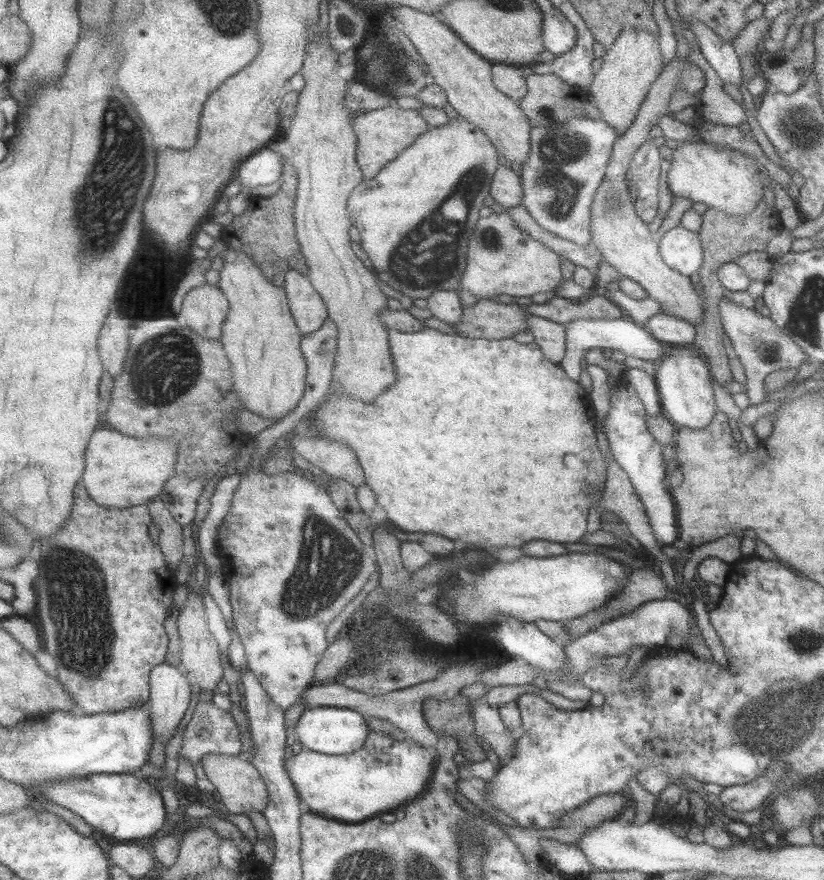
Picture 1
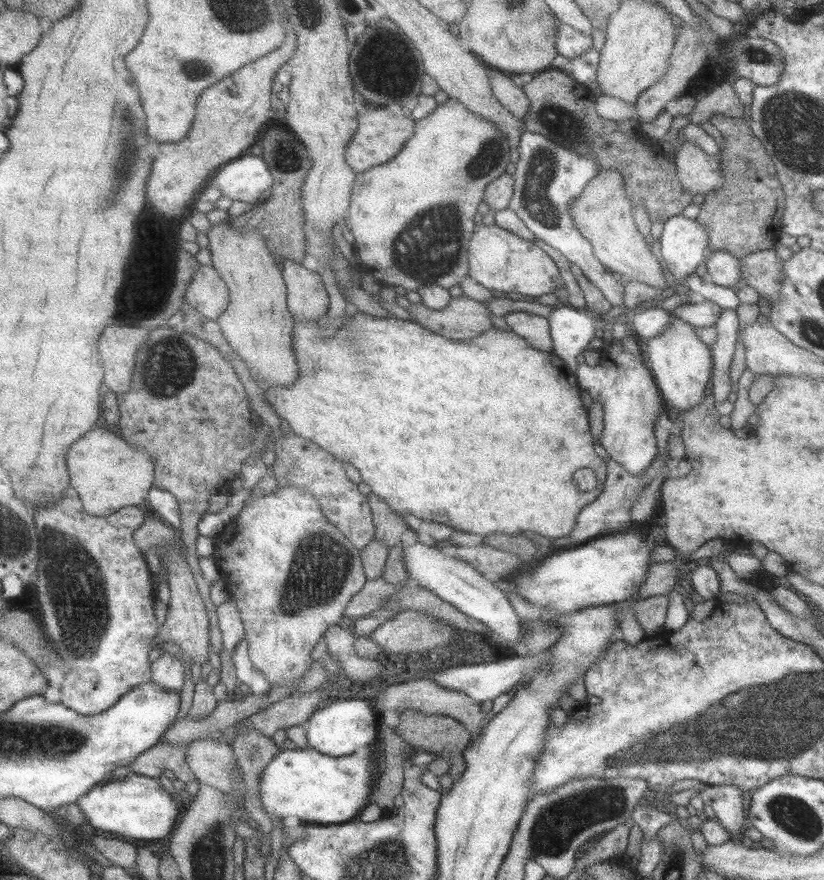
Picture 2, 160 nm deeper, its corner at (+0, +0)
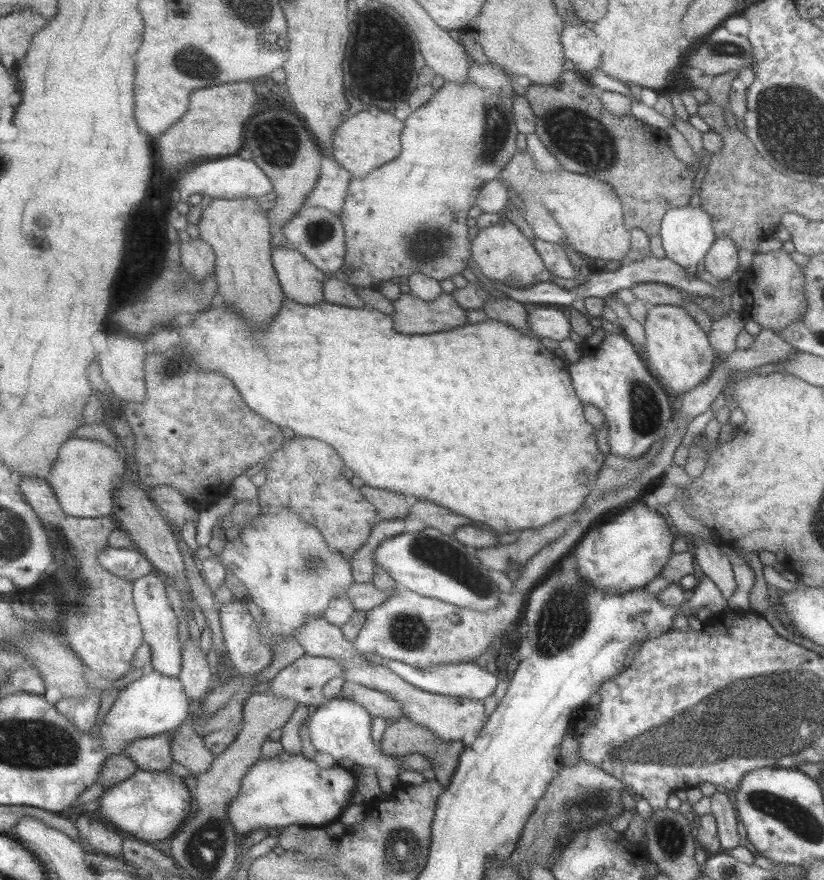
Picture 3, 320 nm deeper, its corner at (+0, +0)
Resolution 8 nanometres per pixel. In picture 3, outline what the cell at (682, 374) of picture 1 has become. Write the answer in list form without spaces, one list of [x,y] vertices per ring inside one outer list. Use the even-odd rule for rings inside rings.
[[[676,305],[648,306],[643,321],[647,363],[657,372],[659,383],[676,401],[684,391],[703,383],[712,372],[719,355],[708,341],[706,332],[683,308]]]

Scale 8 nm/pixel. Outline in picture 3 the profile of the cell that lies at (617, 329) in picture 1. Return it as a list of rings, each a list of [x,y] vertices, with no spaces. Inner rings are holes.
[[[528,306],[526,326],[540,338],[558,341],[574,337],[570,329],[567,310],[556,306]]]

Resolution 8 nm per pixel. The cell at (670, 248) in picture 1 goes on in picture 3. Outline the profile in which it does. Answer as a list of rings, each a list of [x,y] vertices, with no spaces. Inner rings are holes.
[[[685,205],[665,211],[660,224],[659,239],[661,240],[665,258],[680,268],[689,270],[703,261],[708,249],[715,241],[713,232],[714,221],[700,206]]]

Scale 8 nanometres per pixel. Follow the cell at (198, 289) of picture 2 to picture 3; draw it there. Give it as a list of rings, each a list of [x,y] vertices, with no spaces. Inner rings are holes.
[[[199,237],[179,244],[180,263],[196,281],[214,272],[215,258],[211,248]]]

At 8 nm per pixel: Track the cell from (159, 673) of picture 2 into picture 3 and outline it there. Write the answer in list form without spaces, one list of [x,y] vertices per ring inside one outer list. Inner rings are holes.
[[[149,573],[132,582],[132,601],[142,628],[142,642],[150,648],[150,665],[165,676],[176,677],[181,668],[180,646],[177,639],[177,619],[165,597],[164,577]]]

